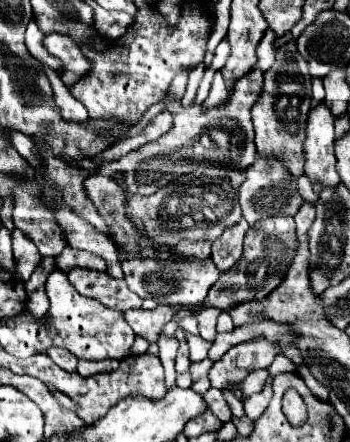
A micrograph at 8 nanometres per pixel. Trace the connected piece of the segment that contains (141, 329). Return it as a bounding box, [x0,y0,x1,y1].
[125,306,179,342]

